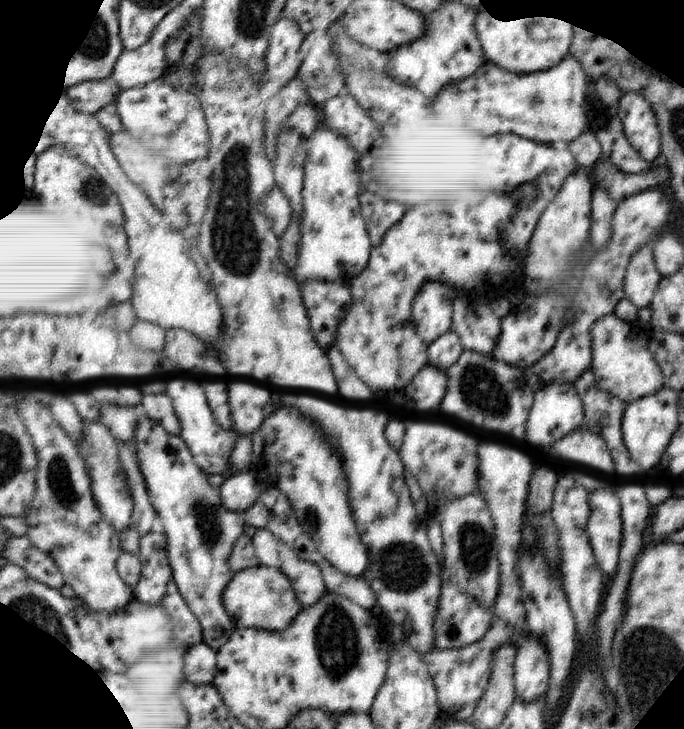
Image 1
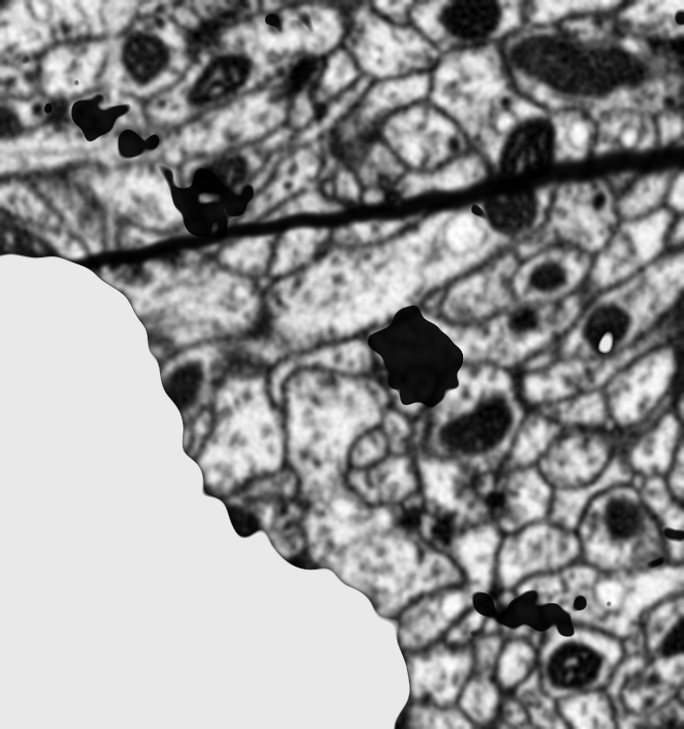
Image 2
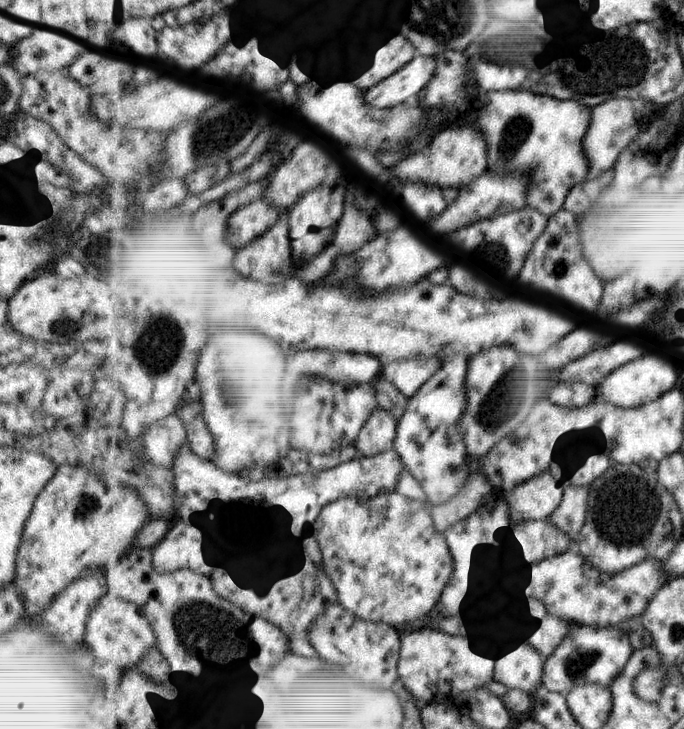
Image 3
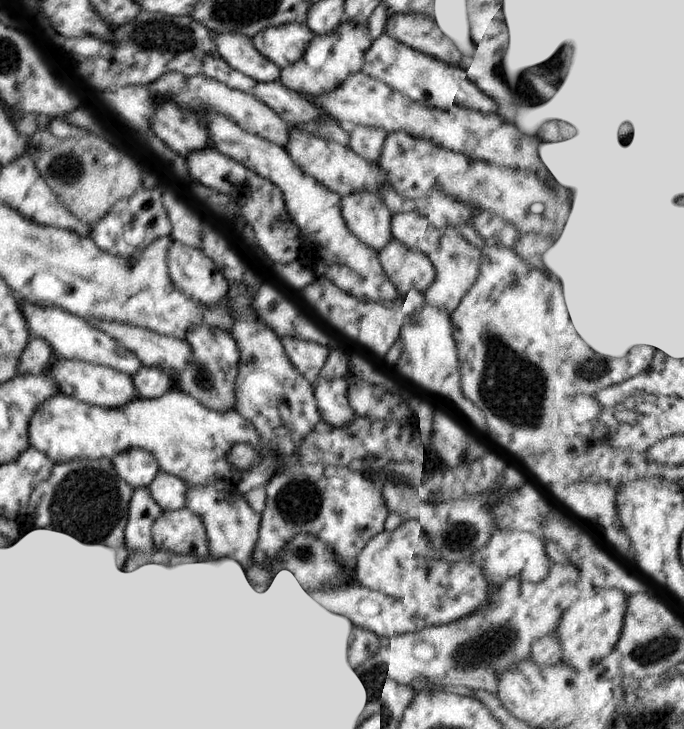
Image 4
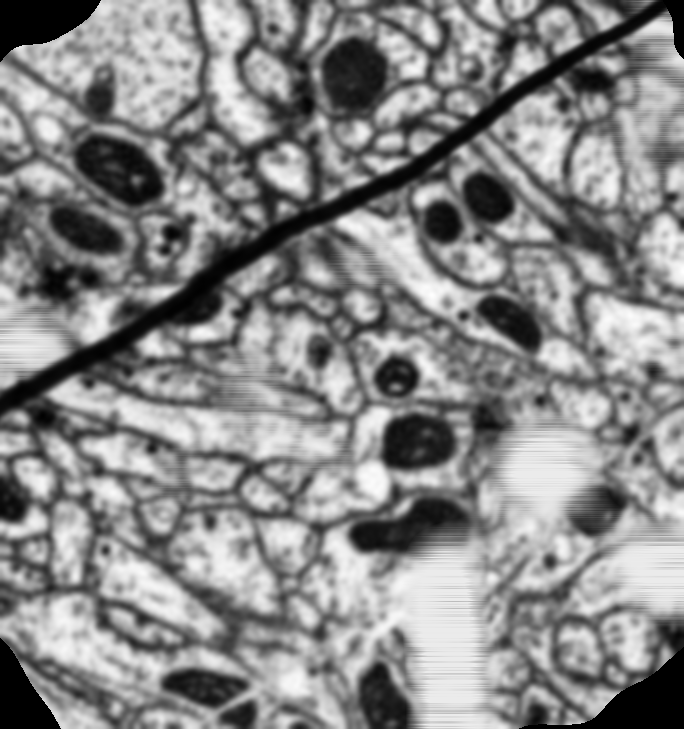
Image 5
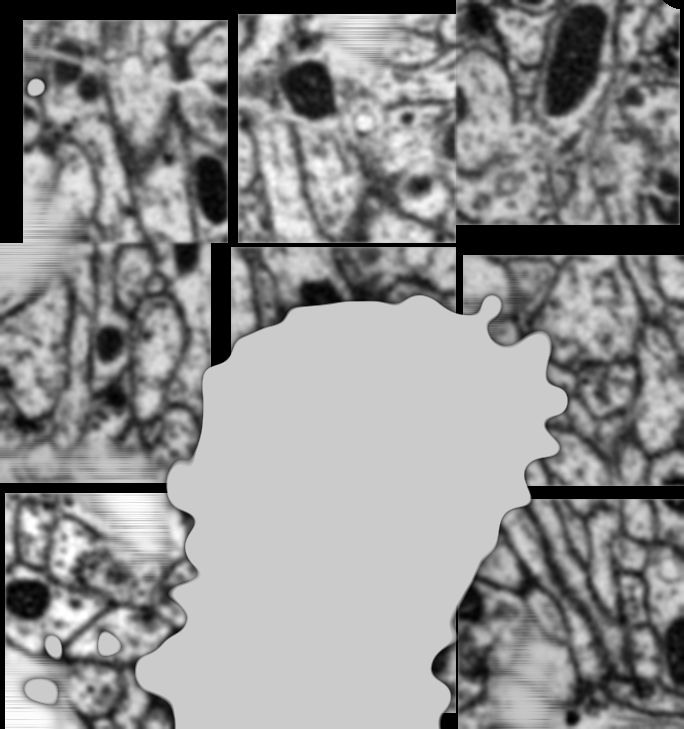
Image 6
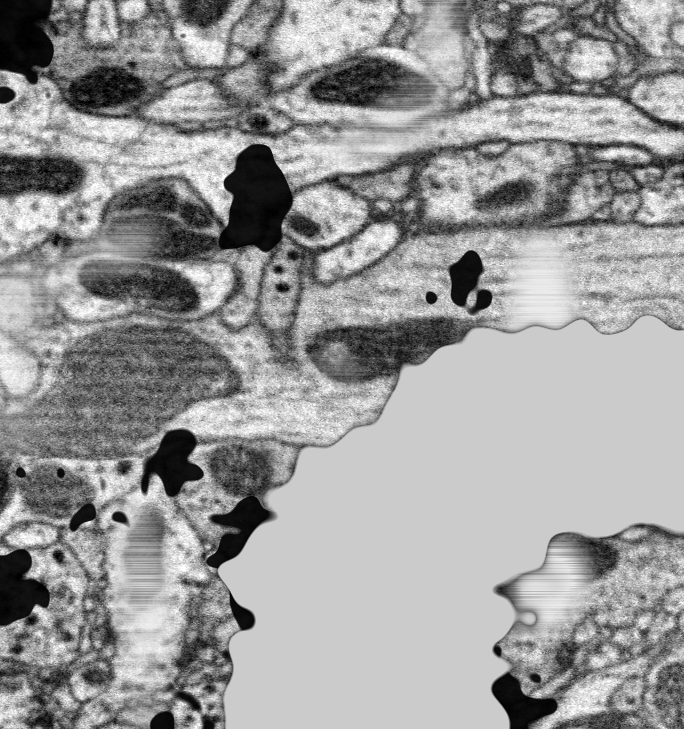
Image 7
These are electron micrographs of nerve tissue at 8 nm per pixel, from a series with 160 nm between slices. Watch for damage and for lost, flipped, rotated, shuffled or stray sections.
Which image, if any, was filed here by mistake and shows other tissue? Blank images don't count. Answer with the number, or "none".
7

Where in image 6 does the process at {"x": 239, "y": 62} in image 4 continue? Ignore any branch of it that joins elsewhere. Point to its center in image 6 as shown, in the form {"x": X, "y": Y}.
{"x": 630, "y": 557}

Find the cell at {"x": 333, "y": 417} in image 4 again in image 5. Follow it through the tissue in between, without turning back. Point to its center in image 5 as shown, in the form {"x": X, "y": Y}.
{"x": 365, "y": 305}

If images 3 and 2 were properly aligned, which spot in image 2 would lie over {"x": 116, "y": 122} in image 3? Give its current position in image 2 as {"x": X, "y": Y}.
{"x": 110, "y": 153}

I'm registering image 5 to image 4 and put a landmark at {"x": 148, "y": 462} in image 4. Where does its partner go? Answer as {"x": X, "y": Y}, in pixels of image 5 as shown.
{"x": 348, "y": 145}

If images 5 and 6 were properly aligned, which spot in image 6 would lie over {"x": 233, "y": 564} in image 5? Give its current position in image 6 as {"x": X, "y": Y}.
{"x": 573, "y": 313}

